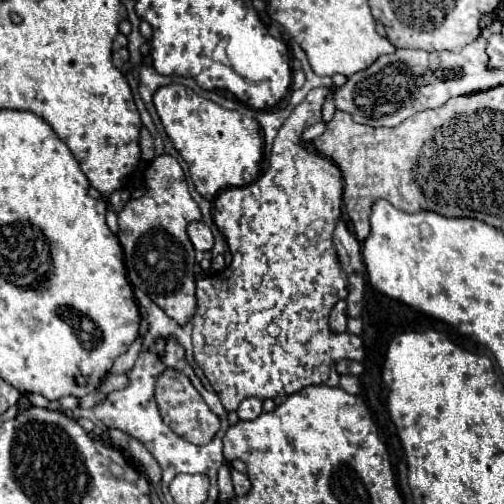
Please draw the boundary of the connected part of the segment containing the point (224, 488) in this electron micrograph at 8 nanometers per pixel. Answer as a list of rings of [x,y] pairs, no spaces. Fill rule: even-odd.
[[[225,463],[221,469],[219,469],[219,501],[225,501],[225,499],[231,499],[235,493],[233,493],[233,483],[231,483],[231,469],[229,465]]]

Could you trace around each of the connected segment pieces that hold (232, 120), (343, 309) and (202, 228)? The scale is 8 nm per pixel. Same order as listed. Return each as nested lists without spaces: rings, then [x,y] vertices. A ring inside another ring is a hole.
[[[179,83],[157,89],[153,103],[161,117],[165,133],[169,135],[181,157],[187,161],[193,185],[201,193],[201,197],[213,201],[219,191],[227,187],[249,185],[259,177],[263,141],[259,135],[259,123],[255,119],[239,111],[223,109]]]
[[[341,299],[335,303],[335,307],[331,309],[331,319],[329,319],[329,325],[333,331],[341,333],[345,331],[345,325],[347,325],[347,303]]]
[[[193,221],[187,227],[187,233],[189,233],[189,237],[191,237],[197,251],[211,251],[213,249],[213,243],[215,243],[213,233],[203,221]]]

